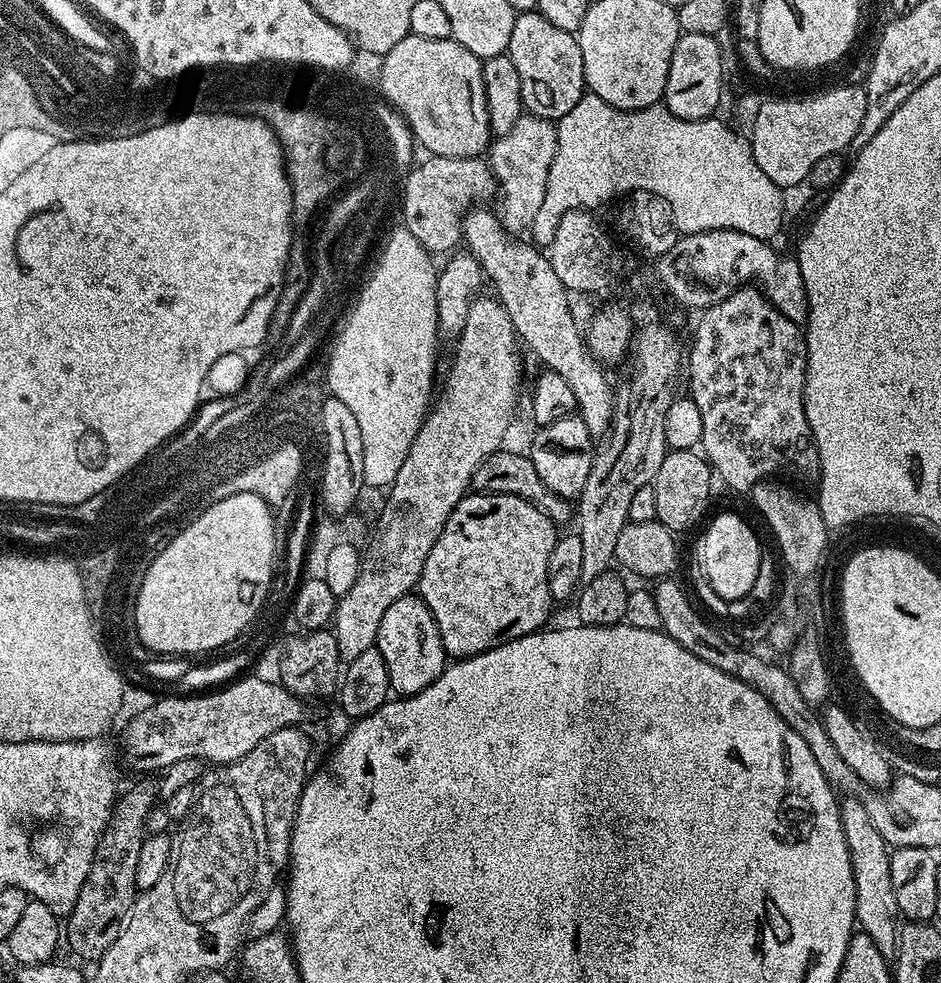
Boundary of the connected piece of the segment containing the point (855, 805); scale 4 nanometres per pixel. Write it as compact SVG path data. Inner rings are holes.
M852 794L840 800L840 817L842 832L846 834L846 846L850 850L850 862L854 870L854 886L856 887L856 923L859 931L867 934L882 950L882 954L892 958L896 955L896 945L900 939L901 925L896 924L898 913L894 886L890 878L890 845L878 834L874 822L870 822L870 814L866 806Z

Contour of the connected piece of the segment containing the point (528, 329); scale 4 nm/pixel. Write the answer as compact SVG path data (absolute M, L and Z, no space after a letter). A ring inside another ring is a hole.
M476 206L471 209L464 217L464 223L462 225L462 240L466 245L467 251L471 252L473 258L482 266L485 277L490 281L490 284L493 284L496 289L494 289L494 295L497 300L502 302L502 306L506 310L506 314L510 314L510 322L514 322L514 330L516 331L517 337L522 341L523 347L528 348L537 356L538 359L544 363L543 367L549 372L557 372L562 374L562 379L570 385L570 390L574 390L574 398L576 399L576 406L578 409L578 415L582 418L582 422L586 422L586 430L590 430L590 434L593 438L604 438L607 437L611 426L612 426L612 416L616 412L616 397L614 395L613 385L608 385L608 376L604 373L605 367L592 355L592 352L589 351L585 333L582 331L582 328L579 328L576 325L576 316L572 313L572 308L568 305L568 299L570 299L570 293L567 288L562 286L562 278L558 278L558 274L554 274L554 266L548 261L547 255L536 244L532 242L526 242L523 244L523 239L517 238L515 235L505 231L500 225L500 217L495 211L487 212L487 207Z

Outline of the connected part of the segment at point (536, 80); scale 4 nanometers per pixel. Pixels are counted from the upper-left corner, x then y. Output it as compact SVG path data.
M539 10L517 15L506 55L518 70L522 82L522 102L529 116L561 120L586 93L580 41L573 33L558 30Z

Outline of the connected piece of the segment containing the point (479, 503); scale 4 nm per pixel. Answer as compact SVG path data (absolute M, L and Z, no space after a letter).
M477 492L465 495L458 502L450 518L446 518L446 526L442 526L434 550L430 550L426 557L418 585L418 595L426 602L434 618L442 646L449 657L477 656L494 645L539 632L549 623L548 615L554 601L548 585L548 567L550 550L554 550L557 535L558 525L538 505L517 496Z

